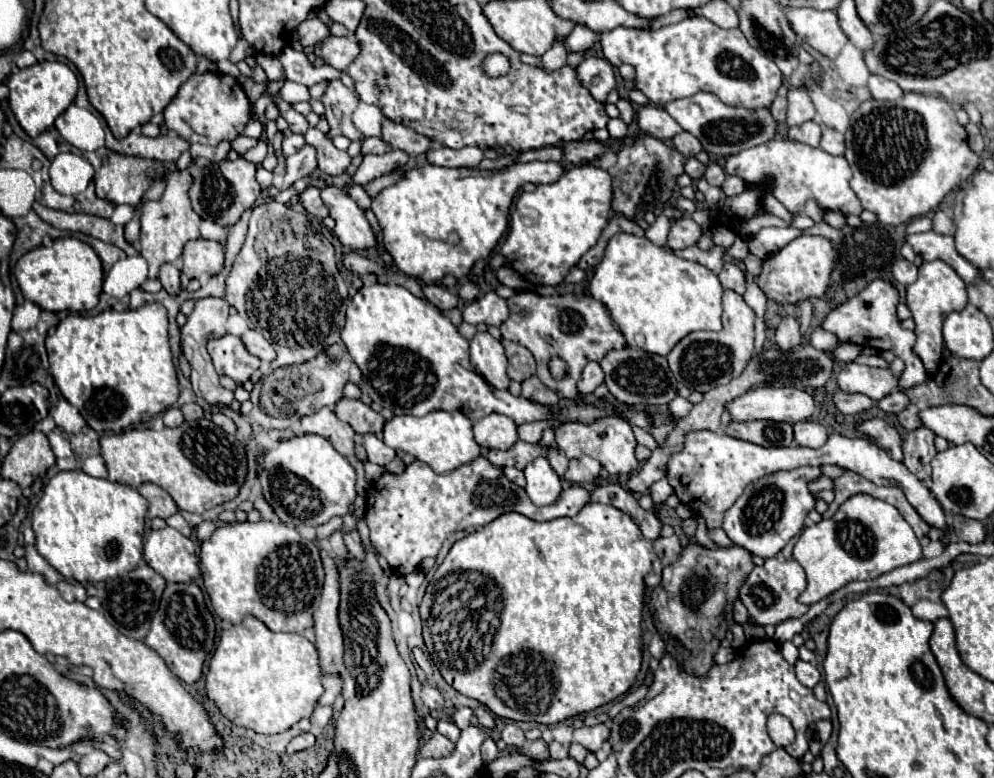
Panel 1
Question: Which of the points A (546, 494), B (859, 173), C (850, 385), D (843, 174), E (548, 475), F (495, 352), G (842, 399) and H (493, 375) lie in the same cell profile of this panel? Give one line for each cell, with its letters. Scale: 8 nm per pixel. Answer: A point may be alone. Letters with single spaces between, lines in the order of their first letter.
A E
B
C
D
F H
G

